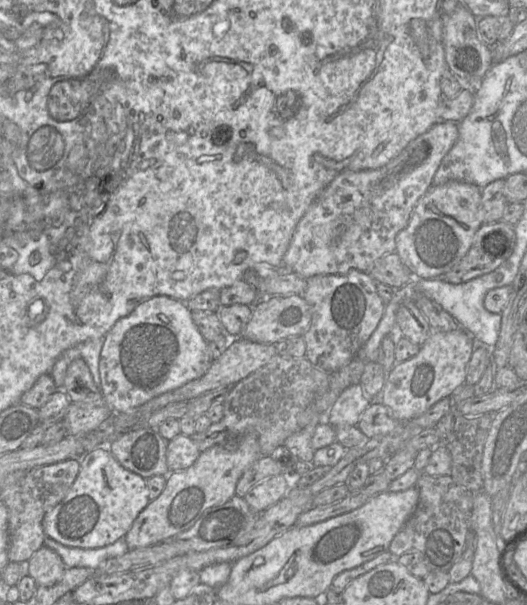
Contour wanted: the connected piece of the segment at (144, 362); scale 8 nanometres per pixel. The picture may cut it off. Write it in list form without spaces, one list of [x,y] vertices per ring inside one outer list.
[[[154,296],[119,319],[105,335],[100,354],[101,393],[113,413],[125,413],[202,377],[213,359],[186,303]]]

